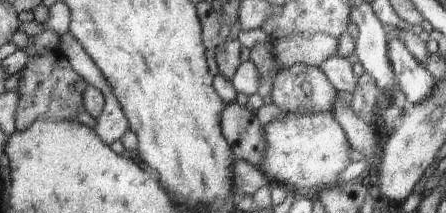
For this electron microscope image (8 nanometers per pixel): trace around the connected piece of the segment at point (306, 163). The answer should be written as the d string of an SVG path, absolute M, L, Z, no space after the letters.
M330 112L290 114L272 119L264 129L264 159L261 172L272 183L290 190L334 186L340 173L350 165L350 142Z

